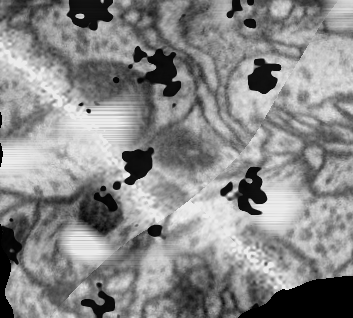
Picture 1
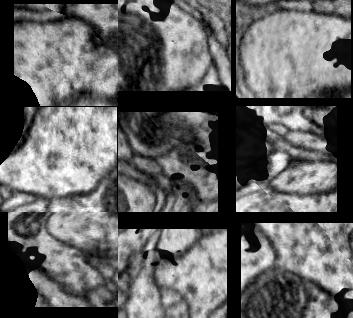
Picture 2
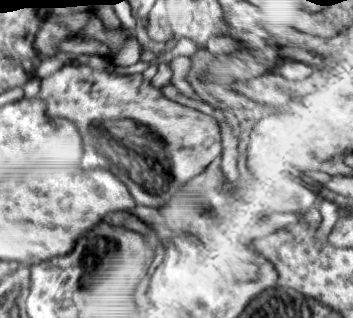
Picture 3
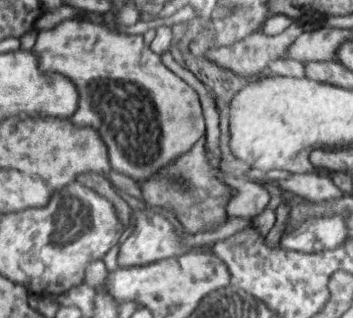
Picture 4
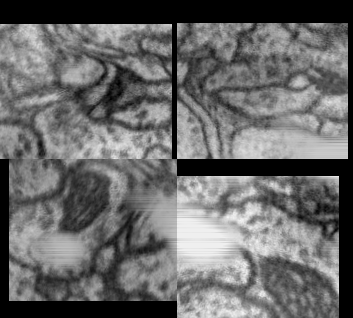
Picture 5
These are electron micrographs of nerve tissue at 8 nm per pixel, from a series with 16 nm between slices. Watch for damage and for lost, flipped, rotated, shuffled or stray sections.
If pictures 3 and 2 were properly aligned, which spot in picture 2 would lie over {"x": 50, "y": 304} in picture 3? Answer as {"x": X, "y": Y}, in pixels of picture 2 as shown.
{"x": 73, "y": 223}

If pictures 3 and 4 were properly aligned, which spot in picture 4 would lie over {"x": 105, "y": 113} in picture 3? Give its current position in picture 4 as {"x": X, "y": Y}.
{"x": 111, "y": 73}

